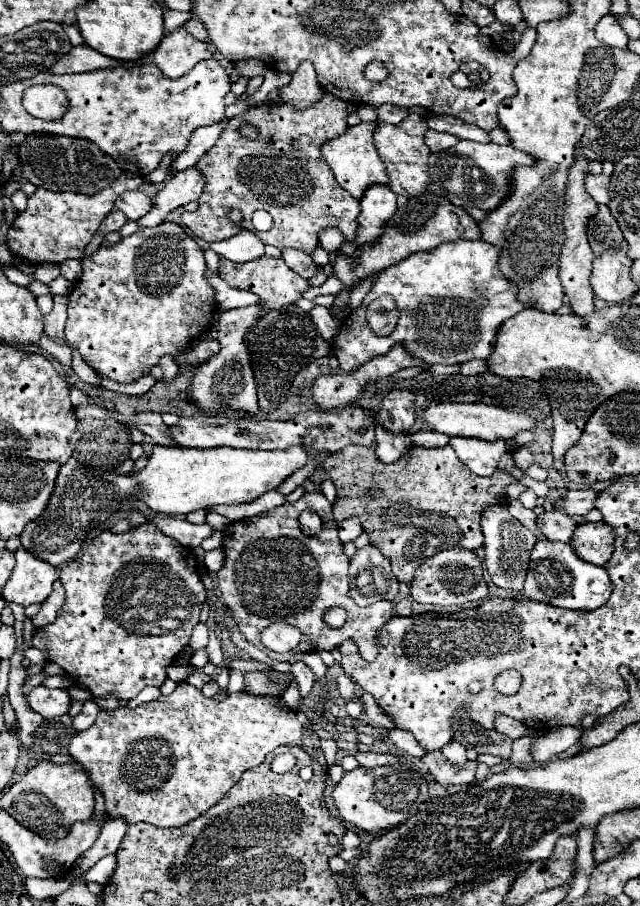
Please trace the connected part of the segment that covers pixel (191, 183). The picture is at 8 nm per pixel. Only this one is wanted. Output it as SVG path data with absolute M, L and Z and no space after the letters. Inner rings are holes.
M197 165L187 167L185 171L179 171L159 191L151 213L147 213L145 217L141 217L137 221L139 227L157 227L159 223L163 223L163 219L169 211L173 211L181 205L187 205L191 201L199 201L203 187L205 187L205 179Z

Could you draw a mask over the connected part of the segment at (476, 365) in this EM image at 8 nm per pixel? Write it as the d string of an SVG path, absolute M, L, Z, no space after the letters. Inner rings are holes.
M469 361L469 363L461 365L461 373L463 375L477 375L477 373L483 373L483 371L487 371L487 363L485 361Z

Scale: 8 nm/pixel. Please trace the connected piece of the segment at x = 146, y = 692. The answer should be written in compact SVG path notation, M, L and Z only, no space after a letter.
M147 687L147 689L143 689L135 699L131 699L131 701L129 701L129 707L137 707L137 705L141 705L141 703L157 701L159 697L161 697L161 691L159 691L157 687Z

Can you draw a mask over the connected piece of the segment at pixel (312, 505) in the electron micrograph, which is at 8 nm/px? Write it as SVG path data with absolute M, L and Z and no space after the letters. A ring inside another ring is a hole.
M305 493L295 503L285 503L285 505L281 505L281 507L269 511L269 513L261 513L261 515L257 515L253 519L247 519L247 521L230 523L222 534L224 534L224 531L223 553L225 553L225 565L217 573L217 585L219 585L221 597L223 597L225 605L227 605L227 609L231 611L239 631L243 633L243 637L251 645L255 645L257 649L265 651L275 661L289 661L291 655L295 655L295 653L309 653L309 651L315 651L315 649L317 651L319 649L331 651L331 649L339 647L343 641L353 639L355 645L359 647L361 657L365 661L371 663L371 661L377 659L377 653L379 653L377 651L379 629L393 617L393 605L391 605L391 601L381 601L381 603L371 605L371 607L359 607L351 599L351 595L349 595L349 573L347 573L349 559L347 559L345 551L343 551L343 543L337 537L337 521L333 517L331 503L321 493ZM303 509L311 509L311 511L317 511L321 515L325 527L321 529L321 533L317 537L305 537L301 533L297 519L303 513ZM333 605L345 607L347 615L349 615L349 621L341 629L331 629L323 621L325 611L329 607L333 607ZM279 621L295 625L303 633L301 643L289 653L271 653L261 645L261 639L259 639L259 635L261 635L261 631L265 627L269 627L271 623L279 623Z

